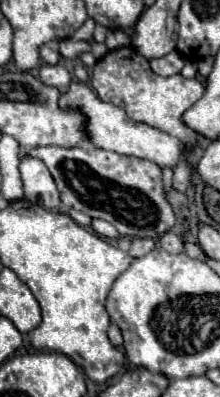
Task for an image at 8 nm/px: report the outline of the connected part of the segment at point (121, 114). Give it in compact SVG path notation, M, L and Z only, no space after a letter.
M72 83L66 93L60 93L60 109L64 111L80 111L86 117L86 137L94 147L114 151L120 155L132 155L140 159L154 161L160 167L174 167L180 155L180 141L168 133L162 133L150 125L132 121L124 109L114 103L104 103L100 97L84 83Z

